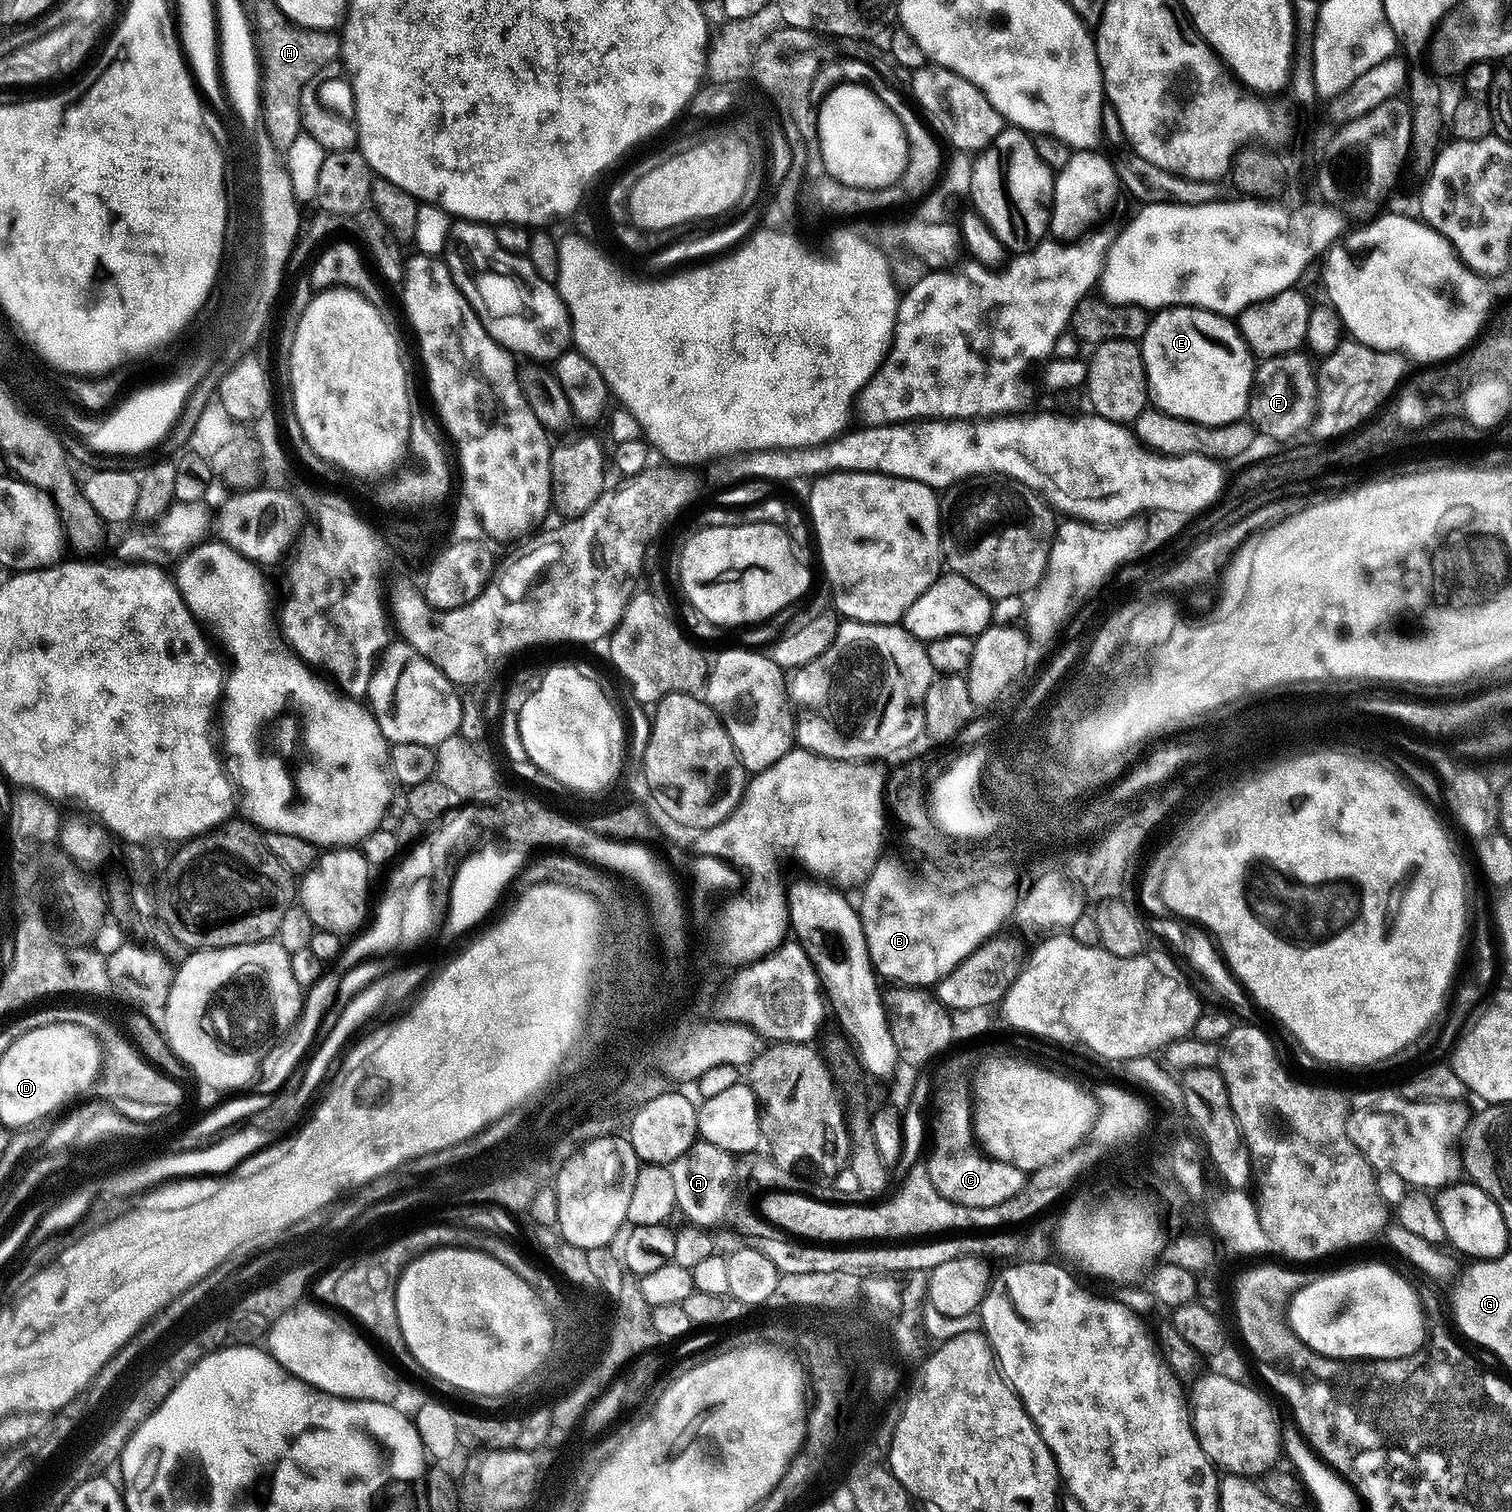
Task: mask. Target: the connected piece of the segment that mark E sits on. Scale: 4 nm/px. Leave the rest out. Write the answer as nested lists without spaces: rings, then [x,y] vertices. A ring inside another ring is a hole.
[[[1166,308],[1149,319],[1148,329],[1139,345],[1148,379],[1148,395],[1160,411],[1206,426],[1233,424],[1235,420],[1247,417],[1254,357],[1248,343],[1240,337],[1239,327],[1229,317],[1205,308]]]

